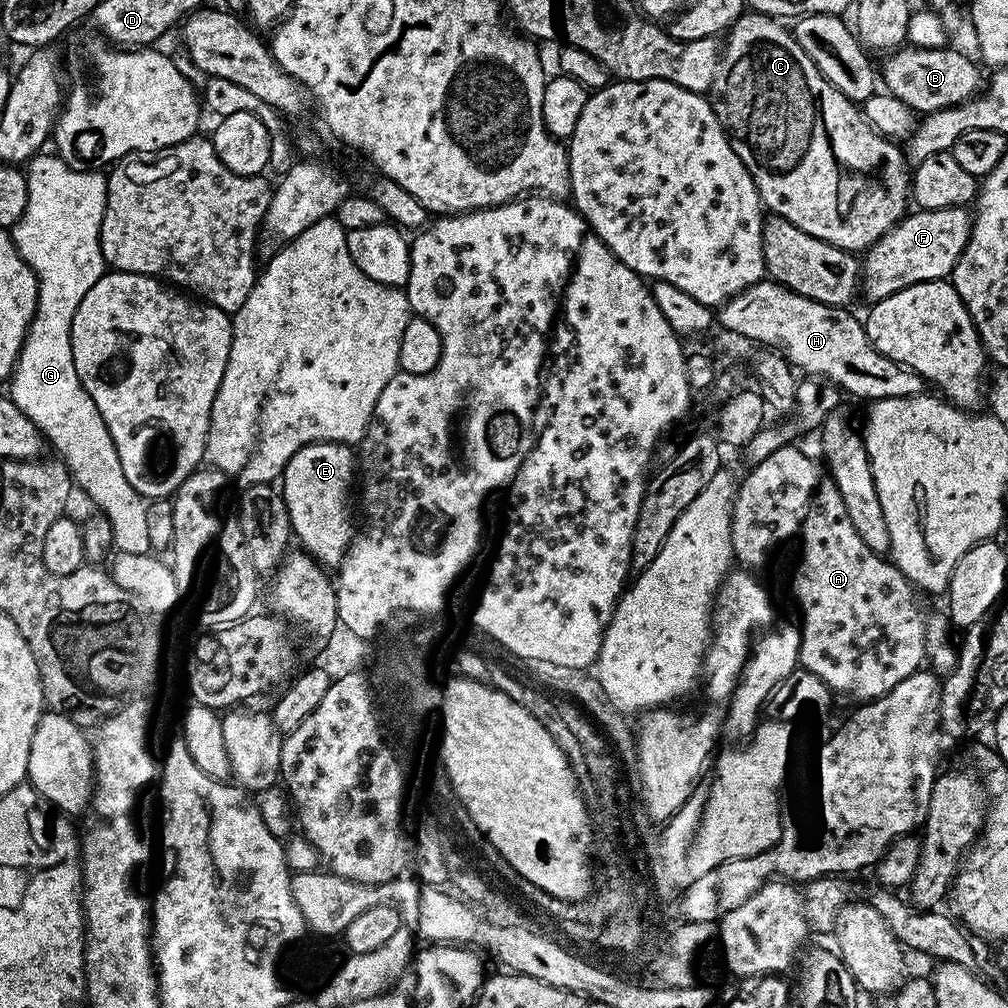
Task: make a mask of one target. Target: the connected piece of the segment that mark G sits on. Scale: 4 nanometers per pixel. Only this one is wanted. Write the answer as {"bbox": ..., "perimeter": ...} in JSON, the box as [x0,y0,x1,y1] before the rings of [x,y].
{"bbox":[10,159,153,555],"perimeter":[[[53,159],[53,164],[48,164],[44,169],[36,168],[30,172],[33,181],[41,180],[41,184],[36,182],[28,185],[28,201],[26,202],[26,210],[22,214],[22,218],[16,223],[15,228],[11,229],[10,235],[12,241],[16,244],[18,254],[28,263],[30,270],[36,275],[36,285],[38,286],[38,298],[36,299],[36,312],[32,315],[32,321],[28,327],[28,332],[24,335],[24,345],[20,348],[20,356],[16,360],[16,367],[12,369],[10,377],[10,395],[14,406],[18,406],[18,410],[22,410],[22,414],[26,414],[26,418],[30,418],[34,422],[34,426],[45,441],[50,445],[59,456],[59,459],[68,467],[68,472],[72,475],[75,487],[80,488],[101,508],[103,519],[108,521],[110,530],[112,531],[112,548],[117,553],[125,552],[126,554],[142,554],[149,555],[153,551],[150,546],[150,525],[146,522],[146,510],[148,509],[149,501],[145,497],[138,494],[138,490],[134,490],[134,486],[130,486],[130,478],[126,478],[126,474],[122,470],[122,462],[118,458],[118,450],[114,446],[114,438],[110,438],[110,430],[106,430],[106,422],[102,422],[102,414],[98,414],[98,406],[94,406],[94,398],[90,398],[90,394],[82,386],[82,382],[78,378],[78,370],[74,370],[74,354],[70,346],[70,330],[72,329],[72,319],[75,312],[78,311],[78,306],[82,306],[82,298],[86,298],[86,294],[90,291],[90,286],[94,286],[94,282],[98,282],[98,278],[102,278],[106,271],[104,263],[104,255],[100,249],[100,227],[102,226],[102,214],[106,206],[106,194],[108,193],[107,179],[99,171],[79,172],[70,166],[66,166],[66,162],[62,159]]]}

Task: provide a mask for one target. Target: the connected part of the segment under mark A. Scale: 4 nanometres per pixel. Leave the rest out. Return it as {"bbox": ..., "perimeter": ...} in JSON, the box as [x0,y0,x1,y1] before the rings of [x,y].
{"bbox":[732,446,928,702],"perimeter":[[[785,446],[774,450],[762,462],[751,465],[747,469],[744,481],[739,481],[732,497],[732,554],[737,561],[740,560],[745,569],[757,570],[756,568],[777,568],[788,579],[792,592],[796,595],[796,604],[800,607],[800,616],[804,624],[800,628],[800,662],[799,667],[810,674],[818,674],[826,682],[833,693],[844,696],[857,696],[857,701],[867,702],[877,700],[884,696],[898,682],[910,678],[915,672],[921,671],[926,660],[926,630],[928,629],[928,616],[922,605],[916,601],[917,589],[911,580],[900,573],[895,563],[889,562],[885,557],[879,556],[862,538],[858,538],[858,530],[854,530],[854,522],[850,522],[850,514],[846,514],[846,502],[842,502],[842,494],[838,494],[836,484],[831,475],[826,474],[825,469],[813,457],[802,454],[798,446]]]}

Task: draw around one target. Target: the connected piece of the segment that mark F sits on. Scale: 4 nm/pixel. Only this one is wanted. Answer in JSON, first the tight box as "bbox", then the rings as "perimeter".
{"bbox":[862,207,972,302],"perimeter":[[[967,207],[909,211],[863,253],[862,296],[875,302],[906,286],[951,277],[971,233],[972,216]]]}

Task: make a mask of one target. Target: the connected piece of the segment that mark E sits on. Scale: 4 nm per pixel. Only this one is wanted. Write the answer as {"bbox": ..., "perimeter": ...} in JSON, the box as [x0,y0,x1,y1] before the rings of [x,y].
{"bbox":[282,442,354,566],"perimeter":[[[318,442],[317,444],[307,444],[302,446],[302,450],[298,450],[298,454],[294,454],[294,458],[290,458],[290,462],[286,462],[284,474],[282,477],[282,491],[284,493],[284,501],[286,502],[286,510],[290,514],[290,522],[292,530],[297,541],[301,540],[303,547],[307,549],[311,555],[315,556],[320,561],[321,565],[339,566],[344,561],[344,555],[348,552],[348,545],[351,544],[354,535],[354,524],[352,528],[352,512],[348,509],[348,499],[353,499],[354,496],[354,452],[349,445],[335,444],[334,442]]]}

